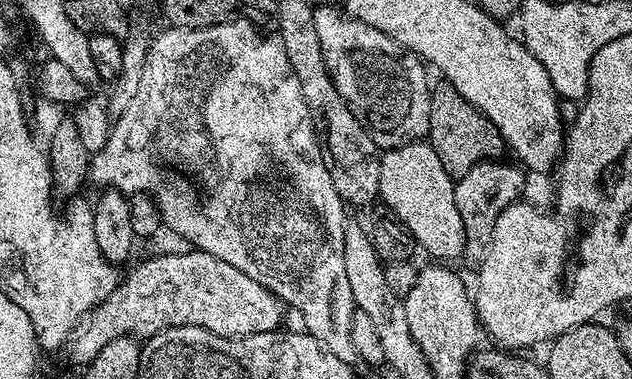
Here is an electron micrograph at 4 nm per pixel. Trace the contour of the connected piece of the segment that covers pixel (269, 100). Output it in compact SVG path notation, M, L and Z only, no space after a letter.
M228 23L225 25L214 25L213 27L205 27L204 29L177 29L174 27L164 28L164 33L159 33L154 38L150 38L147 47L147 58L145 59L145 71L141 71L141 84L137 86L137 91L133 95L133 99L129 103L129 107L125 107L125 111L119 117L114 118L111 126L111 134L107 140L107 146L100 153L94 154L89 166L89 181L100 187L110 187L112 190L119 190L124 195L150 194L155 200L155 205L159 209L162 217L162 224L166 226L170 232L181 236L187 241L191 249L199 249L202 253L209 255L217 255L217 259L225 259L225 263L229 263L233 267L237 267L237 271L245 271L245 275L249 275L249 279L256 280L270 291L284 306L292 305L299 312L299 317L303 320L302 328L315 336L322 345L329 351L333 351L333 355L337 355L337 359L351 363L356 360L355 348L353 347L353 339L351 338L351 328L353 327L353 315L355 314L355 300L353 299L353 290L349 288L349 278L345 275L345 231L349 224L349 218L343 214L345 210L345 202L339 196L337 187L333 187L333 179L329 162L325 156L325 150L319 140L318 132L315 128L315 121L311 117L309 107L305 103L305 99L301 95L301 83L297 83L297 75L293 75L293 67L289 63L289 55L285 55L285 47L274 36L258 37L256 30L251 27L244 27L239 23Z

